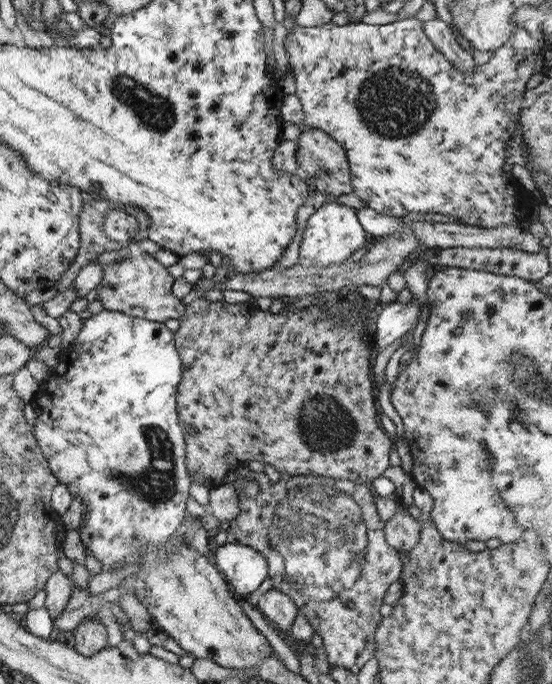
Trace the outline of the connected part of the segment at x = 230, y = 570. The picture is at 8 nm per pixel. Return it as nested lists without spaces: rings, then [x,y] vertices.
[[[229,540],[222,545],[212,544],[210,549],[210,559],[213,565],[223,576],[227,585],[237,598],[243,598],[251,594],[253,590],[257,590],[259,584],[268,577],[266,558],[248,546],[243,546]]]

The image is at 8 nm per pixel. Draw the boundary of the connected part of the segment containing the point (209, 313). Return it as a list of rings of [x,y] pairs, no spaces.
[[[197,298],[194,301],[191,301],[189,305],[184,306],[183,314],[178,318],[179,327],[175,332],[173,332],[173,342],[175,345],[175,350],[177,350],[178,355],[180,356],[181,361],[181,378],[180,383],[177,385],[176,392],[176,410],[177,410],[177,419],[180,420],[179,426],[183,431],[184,438],[184,447],[185,447],[185,460],[186,467],[189,477],[191,474],[200,474],[200,478],[204,484],[209,488],[217,485],[221,485],[223,483],[223,478],[227,474],[227,472],[231,471],[233,468],[248,466],[247,463],[250,460],[257,460],[257,462],[263,462],[264,464],[269,464],[269,466],[273,466],[273,468],[280,474],[286,476],[298,476],[298,475],[314,475],[317,476],[328,476],[329,478],[338,478],[339,480],[351,480],[356,483],[366,483],[368,484],[373,478],[381,475],[383,470],[389,466],[389,461],[387,461],[387,456],[389,456],[389,452],[394,449],[394,446],[391,444],[389,439],[385,437],[385,432],[379,423],[379,414],[375,411],[374,403],[375,400],[375,387],[373,384],[373,380],[369,376],[369,344],[367,343],[370,340],[367,331],[365,331],[365,322],[367,322],[367,318],[365,318],[365,314],[363,314],[363,306],[357,306],[357,304],[350,304],[348,302],[342,301],[340,298],[331,298],[329,303],[325,301],[310,304],[307,307],[303,307],[301,309],[297,309],[294,312],[290,311],[261,311],[255,306],[249,306],[248,303],[237,303],[237,304],[229,304],[225,302],[223,299],[219,301],[209,301],[203,298]]]

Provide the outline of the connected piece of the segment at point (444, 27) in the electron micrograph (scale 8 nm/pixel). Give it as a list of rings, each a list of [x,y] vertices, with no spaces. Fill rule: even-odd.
[[[437,19],[424,22],[424,33],[433,43],[434,48],[444,55],[449,62],[463,74],[474,68],[473,57],[467,53],[452,37],[448,25]]]

